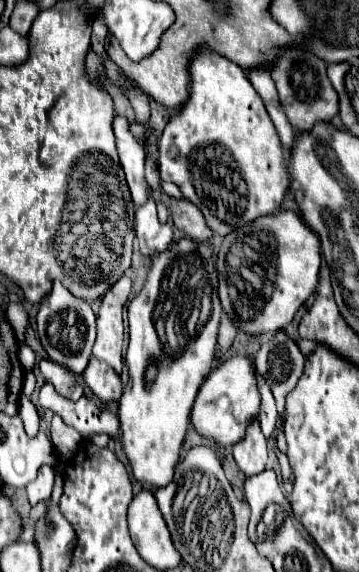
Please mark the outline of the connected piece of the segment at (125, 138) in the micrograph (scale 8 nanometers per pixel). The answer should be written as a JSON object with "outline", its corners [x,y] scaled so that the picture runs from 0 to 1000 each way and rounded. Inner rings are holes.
{"outline":[[[331,199],[320,203],[315,227],[326,241],[331,280],[348,297],[370,353],[376,360],[393,360],[393,353],[404,353],[404,346],[415,346],[415,336],[421,336],[421,325],[404,315],[404,262],[382,248],[382,241],[365,238],[348,203],[331,203]]]}

